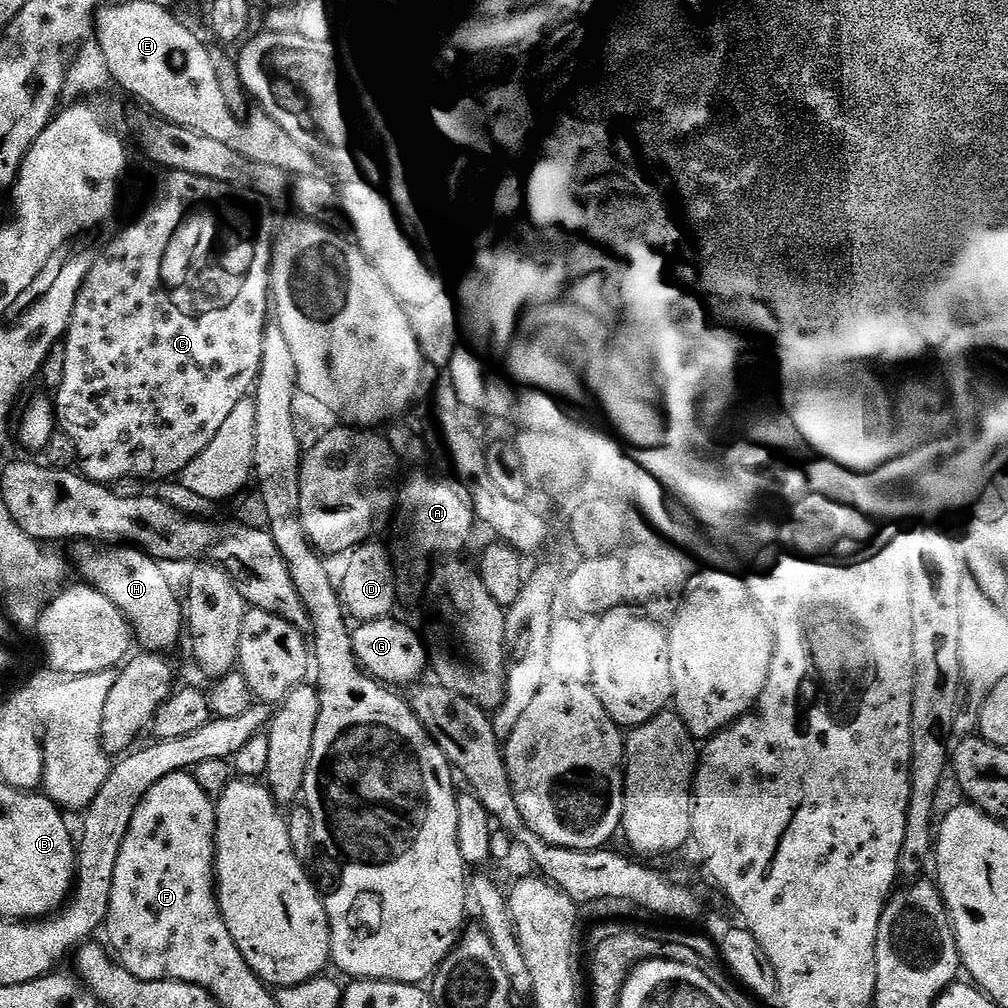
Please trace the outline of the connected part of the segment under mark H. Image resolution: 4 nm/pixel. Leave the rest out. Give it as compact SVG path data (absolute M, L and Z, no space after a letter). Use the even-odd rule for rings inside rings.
M76 542L71 545L71 559L80 567L83 583L91 584L122 614L132 625L135 643L143 651L171 653L171 648L180 640L185 631L185 609L178 593L166 582L161 561L152 559L147 552L135 546L105 546L100 542Z

